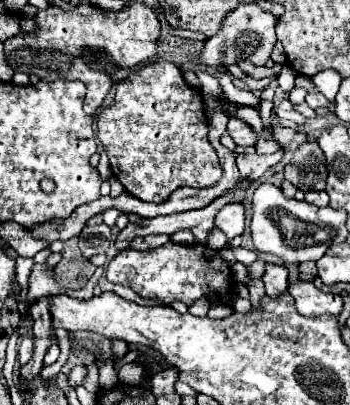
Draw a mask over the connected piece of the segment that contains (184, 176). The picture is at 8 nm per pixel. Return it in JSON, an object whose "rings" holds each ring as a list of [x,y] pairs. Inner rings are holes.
{"rings":[[[152,61],[140,69],[136,69],[130,79],[124,79],[116,85],[114,89],[114,99],[110,103],[110,107],[106,107],[100,115],[98,115],[98,139],[100,143],[104,145],[106,153],[108,153],[108,159],[110,159],[110,167],[112,167],[112,173],[114,177],[124,185],[126,193],[138,197],[140,201],[148,201],[148,203],[162,203],[166,201],[166,197],[170,197],[170,193],[174,193],[176,189],[180,187],[208,187],[208,185],[214,185],[220,177],[222,177],[222,169],[220,169],[220,163],[218,163],[218,155],[214,151],[214,147],[210,145],[208,141],[208,119],[206,119],[206,109],[204,109],[204,99],[202,99],[202,93],[200,89],[196,87],[190,87],[184,77],[182,77],[182,71],[174,65],[174,63],[166,63],[166,61]]]}

